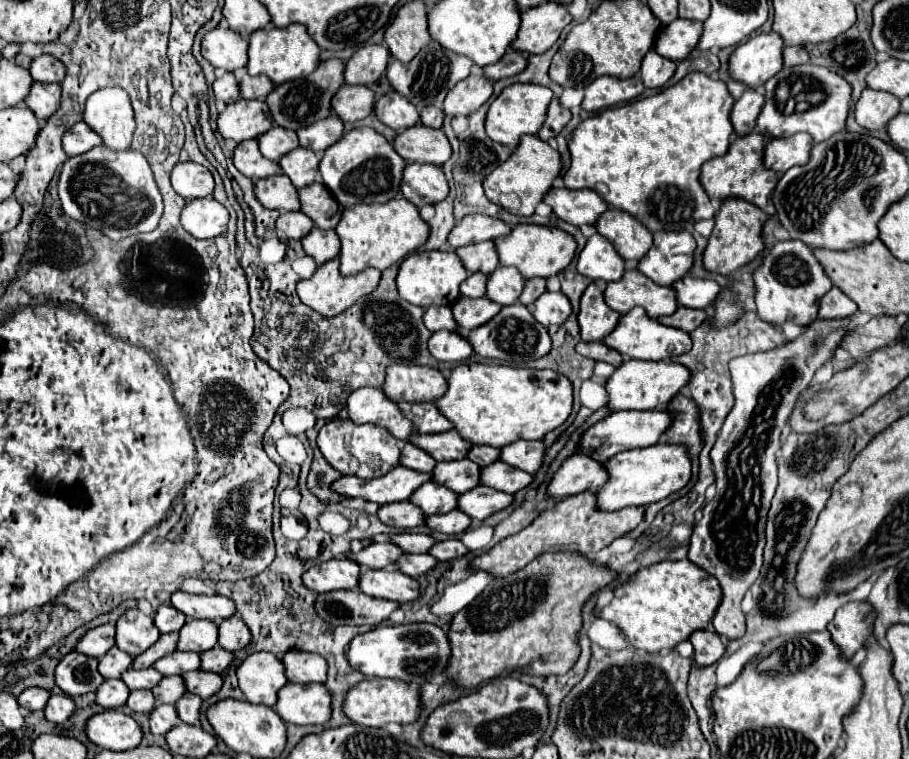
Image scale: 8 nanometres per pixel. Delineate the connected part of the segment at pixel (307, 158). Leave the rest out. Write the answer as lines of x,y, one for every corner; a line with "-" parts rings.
296,148
290,154
286,154
278,164
284,170
284,174
292,180
292,184
296,188
302,188
316,180
320,160
312,150

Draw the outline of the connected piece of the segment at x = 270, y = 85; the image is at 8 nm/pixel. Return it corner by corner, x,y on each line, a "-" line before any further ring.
246,74
240,80
240,94
246,100
254,100
254,98
264,100
272,90
274,90
274,82
270,82
270,78
266,78
266,76
254,78
254,76

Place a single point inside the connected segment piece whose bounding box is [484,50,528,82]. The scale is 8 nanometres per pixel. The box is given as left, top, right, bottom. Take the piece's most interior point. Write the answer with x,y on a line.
514,63

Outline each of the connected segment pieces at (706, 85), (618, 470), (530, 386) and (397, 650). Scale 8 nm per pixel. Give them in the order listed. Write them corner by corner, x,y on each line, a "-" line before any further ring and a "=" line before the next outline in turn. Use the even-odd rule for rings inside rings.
694,72
660,94
608,108
602,114
580,122
574,130
572,140
568,142
572,166
564,174
564,184
570,190
594,190
610,208
632,214
650,232
690,230
694,222
716,214
710,196
700,184
700,168
706,160
726,154
730,136
734,134
734,126
730,122
732,106
734,98
724,82
=
658,442
648,448
620,452
606,462
606,468
610,478
606,486
596,492
596,496
598,496
598,508
610,512
626,506
648,506
652,502
658,502
682,490
692,476
692,462
688,456
688,448
668,442
=
460,364
452,370
448,380
448,392
434,404
438,410
454,424
462,436
474,444
486,444
504,448
516,440
542,440
548,432
562,426
572,412
572,382
554,370
532,370
532,368
512,368
502,364
=
428,622
378,626
354,638
346,656
350,658
350,666
354,666
366,676
398,678
412,684
424,684
446,670
450,662
450,642
440,626

